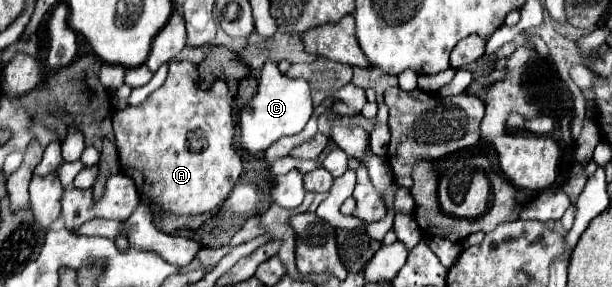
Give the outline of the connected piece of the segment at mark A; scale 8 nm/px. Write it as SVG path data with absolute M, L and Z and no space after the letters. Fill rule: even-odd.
M173 60L169 64L169 74L165 84L149 94L139 106L127 106L117 110L113 116L115 142L119 152L119 164L127 176L137 184L141 196L149 196L169 214L203 214L219 208L231 194L239 174L241 174L241 154L235 146L235 122L233 122L233 96L223 80L217 80L209 92L199 86L197 64L187 60ZM201 130L205 138L205 148L199 152L189 150L187 134Z

